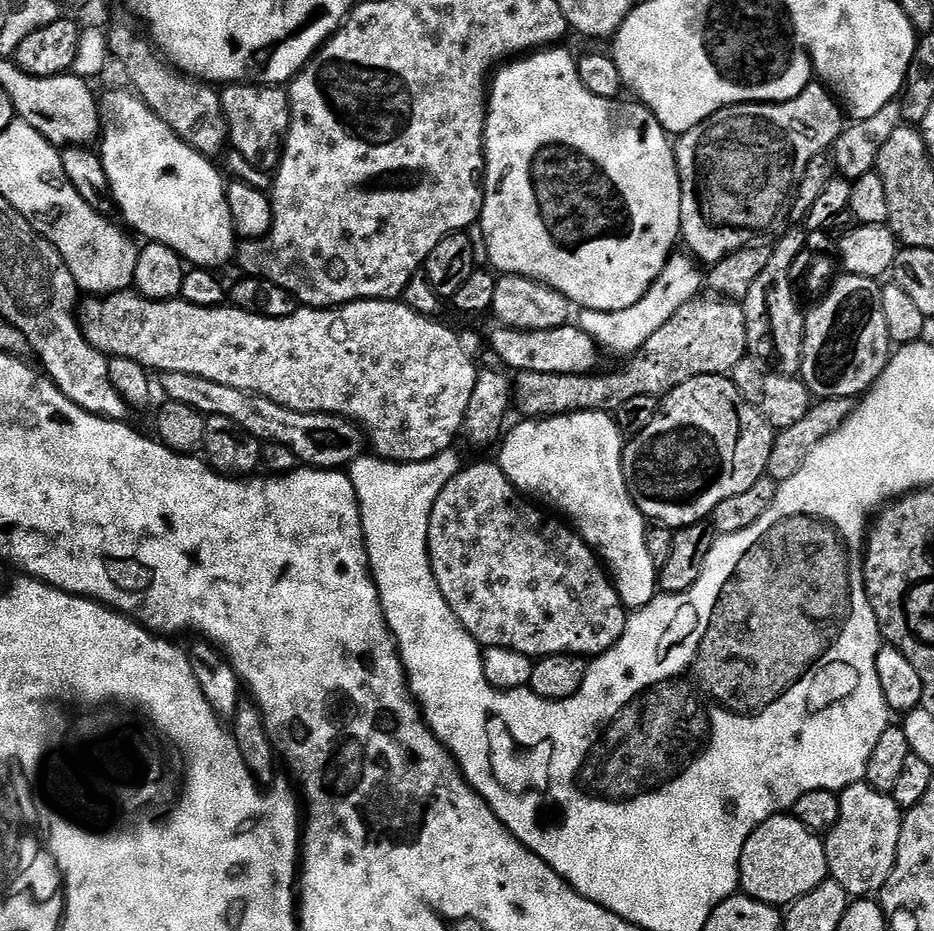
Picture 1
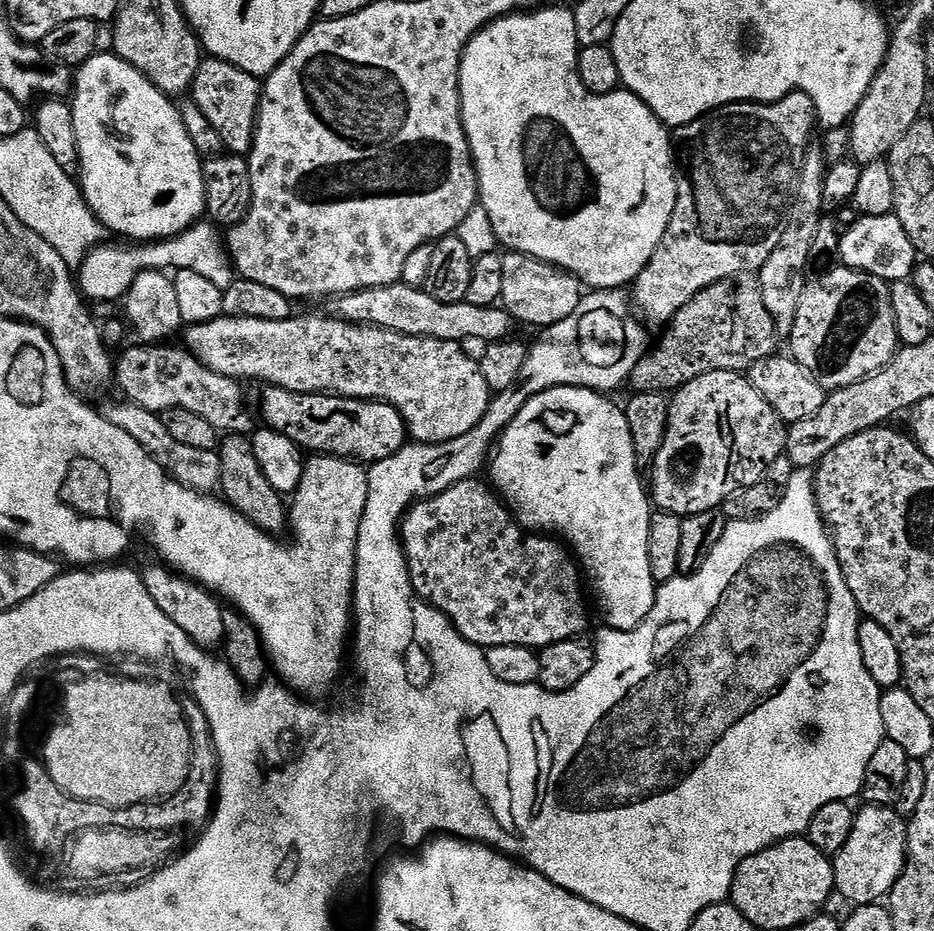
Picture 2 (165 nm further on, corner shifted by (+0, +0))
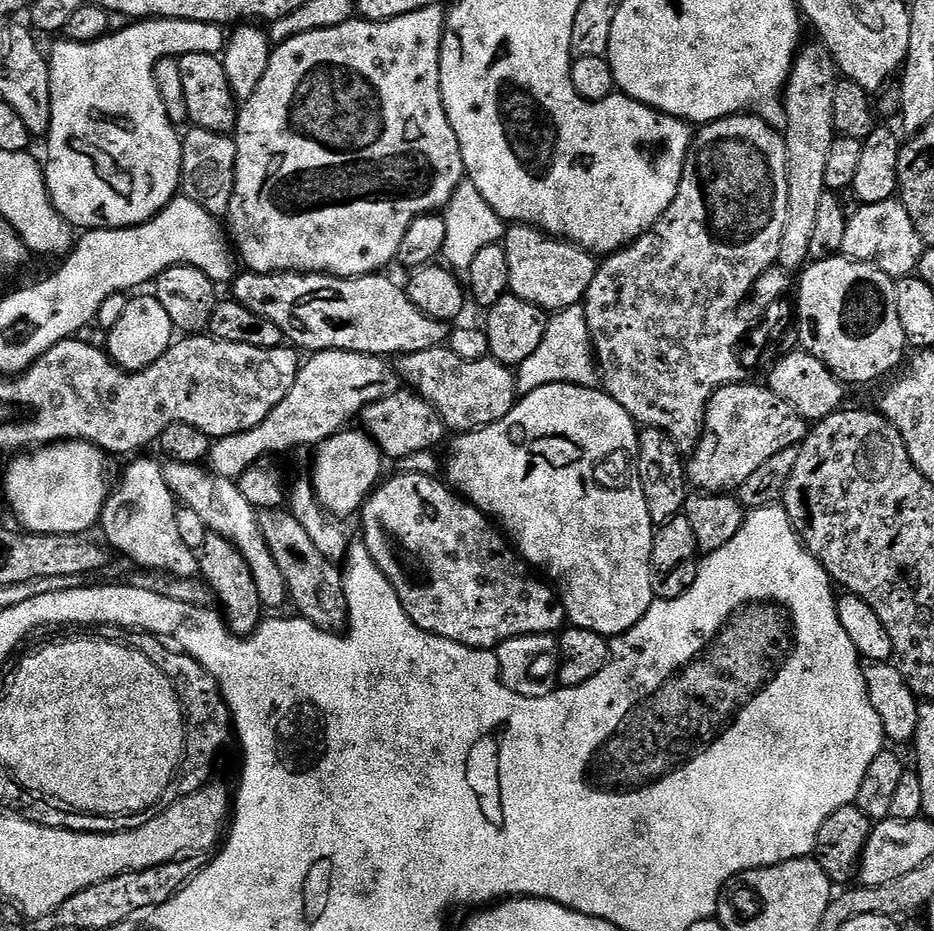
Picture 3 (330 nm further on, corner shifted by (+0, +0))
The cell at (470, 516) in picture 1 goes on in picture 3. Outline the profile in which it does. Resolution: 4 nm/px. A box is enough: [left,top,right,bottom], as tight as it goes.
[358,471,565,650]

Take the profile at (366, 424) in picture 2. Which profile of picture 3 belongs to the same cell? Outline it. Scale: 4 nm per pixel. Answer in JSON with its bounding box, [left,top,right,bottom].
[359,390,446,462]

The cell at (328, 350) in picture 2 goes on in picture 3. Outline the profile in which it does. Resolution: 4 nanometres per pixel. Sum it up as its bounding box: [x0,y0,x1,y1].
[395,346,516,433]

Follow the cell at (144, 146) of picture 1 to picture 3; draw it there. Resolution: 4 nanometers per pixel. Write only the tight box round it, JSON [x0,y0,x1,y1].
[42,18,226,230]

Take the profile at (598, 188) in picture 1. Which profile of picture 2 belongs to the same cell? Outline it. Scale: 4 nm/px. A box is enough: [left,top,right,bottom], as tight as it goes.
[460,8,677,290]

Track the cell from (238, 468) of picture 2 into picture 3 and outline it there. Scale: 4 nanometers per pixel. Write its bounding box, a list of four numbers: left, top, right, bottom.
[259,508,348,633]

